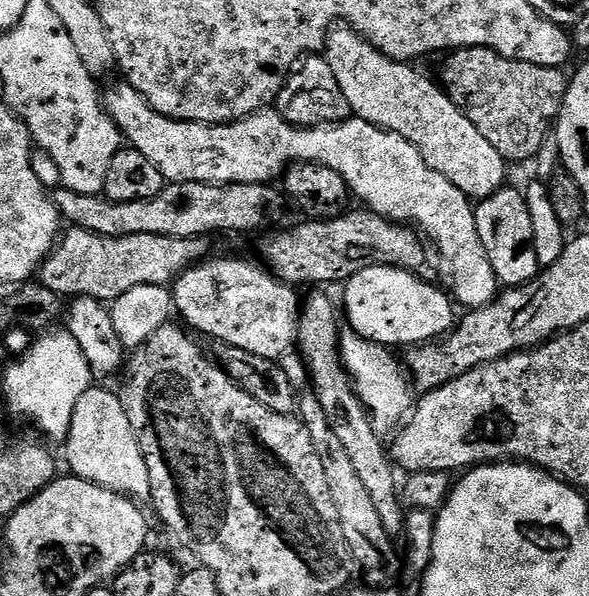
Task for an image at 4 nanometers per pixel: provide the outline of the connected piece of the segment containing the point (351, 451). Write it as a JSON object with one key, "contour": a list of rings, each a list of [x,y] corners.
{"contour":[[[315,289],[311,296],[304,298],[299,312],[299,328],[297,329],[297,351],[303,354],[303,363],[311,374],[313,390],[317,401],[321,401],[321,409],[325,409],[325,417],[329,417],[329,425],[333,425],[333,433],[341,440],[347,456],[355,466],[357,477],[361,477],[365,490],[369,492],[377,514],[381,517],[381,525],[385,525],[385,533],[399,537],[405,531],[405,508],[401,498],[401,483],[395,474],[397,468],[385,446],[384,440],[377,434],[371,424],[371,417],[355,391],[351,375],[343,365],[343,354],[339,351],[341,334],[341,311],[326,295],[326,290]]]}

